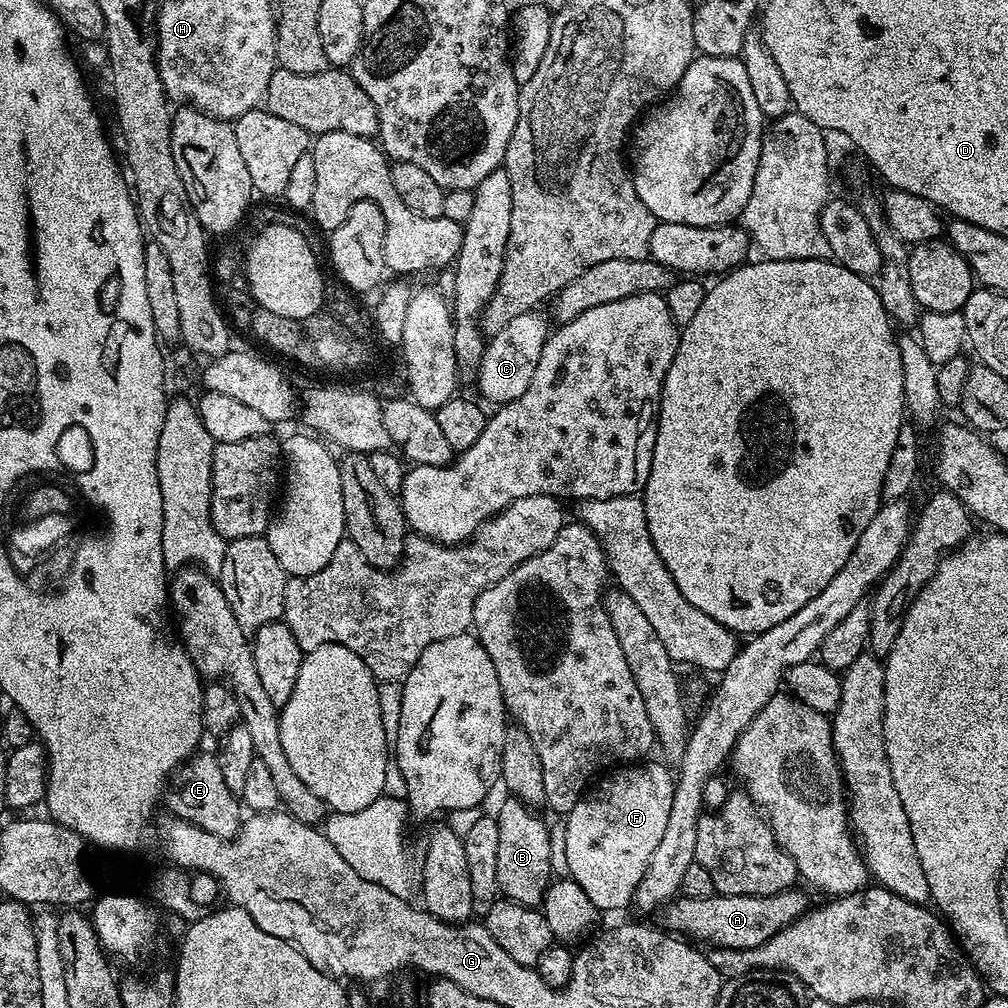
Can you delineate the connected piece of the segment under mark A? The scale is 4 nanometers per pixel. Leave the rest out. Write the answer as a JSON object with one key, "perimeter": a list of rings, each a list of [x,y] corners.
{"perimeter":[[[793,886],[769,896],[721,896],[715,894],[705,900],[685,897],[673,899],[663,911],[665,927],[673,933],[691,938],[693,941],[705,940],[708,946],[718,948],[753,948],[762,946],[778,930],[790,926],[798,917],[809,911],[810,903]]]}

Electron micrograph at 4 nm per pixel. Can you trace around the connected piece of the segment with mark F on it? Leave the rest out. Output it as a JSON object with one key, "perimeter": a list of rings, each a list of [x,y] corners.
{"perimeter":[[[632,762],[601,775],[580,797],[574,810],[566,813],[568,876],[585,892],[593,909],[601,908],[604,912],[612,912],[615,908],[629,907],[632,904],[638,882],[642,882],[642,874],[646,874],[646,866],[650,866],[650,854],[654,854],[666,830],[676,789],[674,772],[664,762],[648,763]]]}

